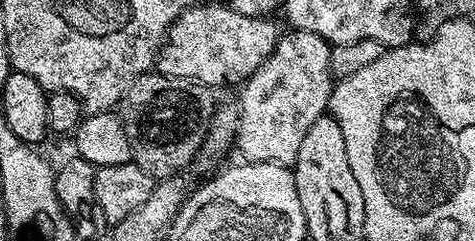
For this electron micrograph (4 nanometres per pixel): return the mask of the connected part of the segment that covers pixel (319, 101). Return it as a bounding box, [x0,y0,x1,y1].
[236,29,332,166]

